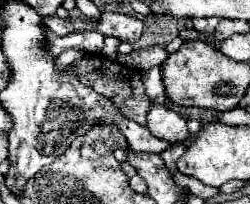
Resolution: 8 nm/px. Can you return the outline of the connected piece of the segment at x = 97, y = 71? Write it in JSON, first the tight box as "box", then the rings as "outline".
{"box":[70,52,152,124],"outline":[[[86,52],[84,58],[74,62],[70,68],[76,70],[78,80],[84,86],[90,86],[94,92],[98,92],[100,96],[108,98],[120,110],[120,114],[124,118],[134,120],[138,124],[146,124],[146,114],[148,114],[152,102],[146,96],[146,90],[144,90],[144,84],[142,84],[142,72],[138,68],[126,66],[126,64],[110,60],[110,58],[102,56],[102,54],[90,54],[90,52]]]}

